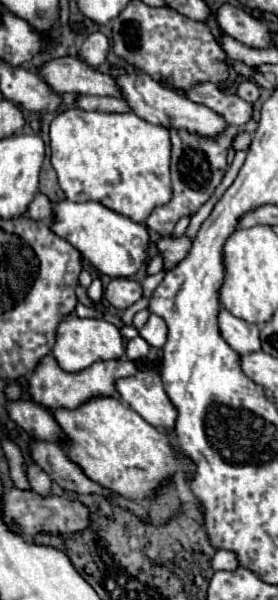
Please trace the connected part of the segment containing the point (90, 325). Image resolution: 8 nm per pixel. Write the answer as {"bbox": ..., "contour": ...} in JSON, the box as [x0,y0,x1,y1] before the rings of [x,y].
{"bbox":[53,314,125,372],"contour":[[[71,314],[71,316],[65,316],[57,328],[57,342],[53,346],[53,358],[59,362],[59,366],[65,372],[85,370],[93,362],[117,360],[123,354],[125,354],[125,346],[123,346],[123,338],[119,334],[119,328],[105,322],[105,320],[99,320],[99,318],[81,320],[75,314]]]}

